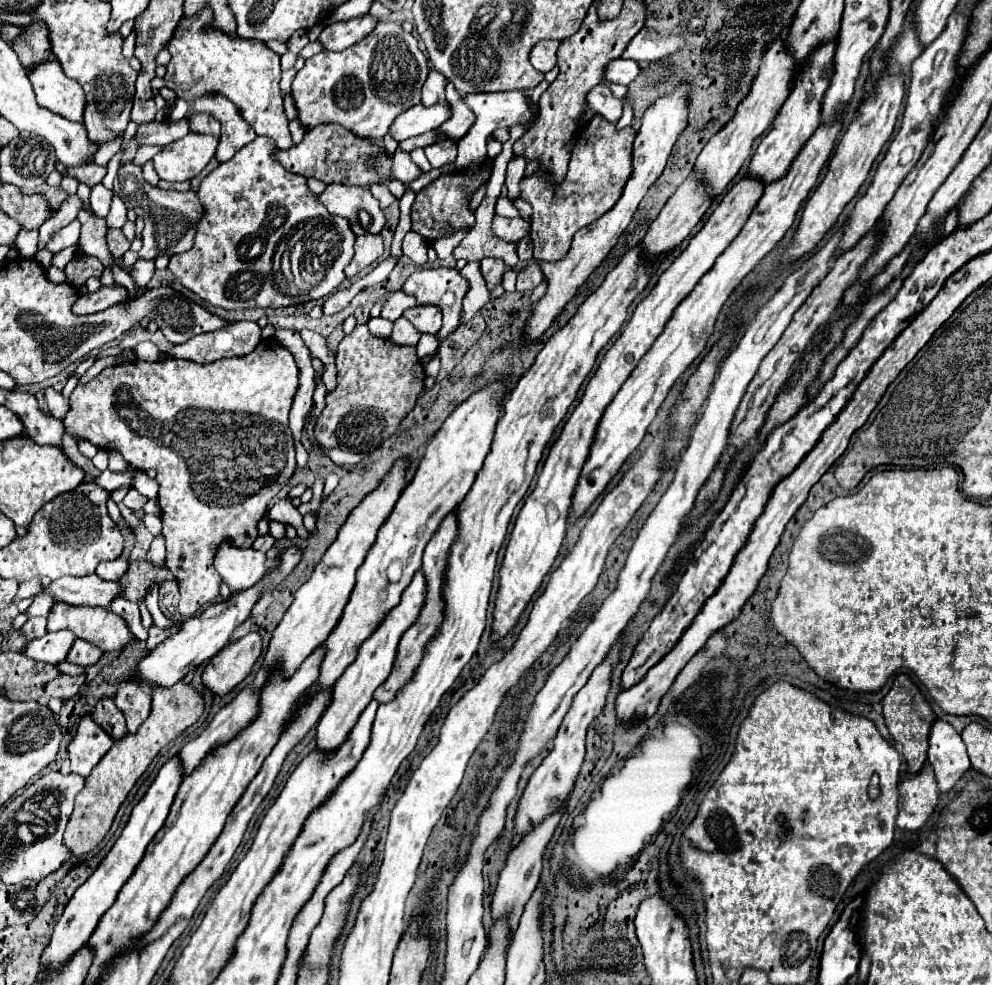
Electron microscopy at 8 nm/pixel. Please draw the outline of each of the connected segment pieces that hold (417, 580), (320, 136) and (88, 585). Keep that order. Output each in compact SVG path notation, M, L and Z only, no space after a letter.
M420 569L420 571L416 571L412 583L402 593L400 603L394 609L390 609L386 619L382 619L382 623L374 629L370 639L366 639L366 643L362 643L362 647L358 649L356 661L336 681L332 705L326 709L326 713L322 715L322 719L316 727L316 743L320 749L336 749L346 739L346 735L354 727L354 721L358 719L358 715L372 701L374 689L380 687L388 679L388 675L394 667L394 655L398 653L398 639L406 633L406 629L410 629L416 623L418 611L422 611L422 601L426 601L426 577L422 575L422 569Z
M318 125L308 129L304 139L290 149L276 149L274 159L282 163L290 173L302 177L316 177L324 183L344 183L344 185L362 185L368 187L378 183L380 177L392 177L392 159L386 155L384 145L378 141L360 139L354 133L346 131L342 125Z
M66 575L48 585L48 595L70 605L108 607L110 601L120 595L120 585L116 581L104 581L98 575Z

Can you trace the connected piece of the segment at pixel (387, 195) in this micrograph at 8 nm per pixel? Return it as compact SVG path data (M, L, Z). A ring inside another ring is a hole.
M374 185L374 187L370 187L370 193L380 201L380 207L384 209L384 207L388 207L392 201L396 201L396 197L388 191L388 187L384 187L384 185Z

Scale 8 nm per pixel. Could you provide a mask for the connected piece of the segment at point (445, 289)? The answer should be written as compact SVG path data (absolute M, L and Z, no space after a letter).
M422 269L408 277L402 291L414 295L420 305L436 305L442 309L444 333L438 333L438 339L442 339L460 323L462 299L468 291L468 281L456 269Z

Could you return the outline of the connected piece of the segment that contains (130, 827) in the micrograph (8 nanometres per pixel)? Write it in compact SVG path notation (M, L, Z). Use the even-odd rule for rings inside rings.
M174 755L174 757L170 757L162 765L162 769L158 771L154 783L150 785L150 789L146 791L142 801L132 809L132 815L130 815L122 835L114 843L114 847L102 859L98 869L86 879L84 885L80 885L76 889L76 893L68 901L68 905L66 905L58 925L54 927L52 941L50 941L50 945L42 953L42 967L46 967L46 969L60 969L86 943L86 939L90 939L90 935L96 929L100 917L116 901L118 891L128 881L128 877L134 873L134 869L140 863L140 859L144 857L144 851L146 851L148 843L162 829L162 825L164 825L164 821L168 817L168 811L170 811L170 807L174 803L174 797L178 793L178 787L182 785L182 779L184 779L184 767L180 765L180 757Z

